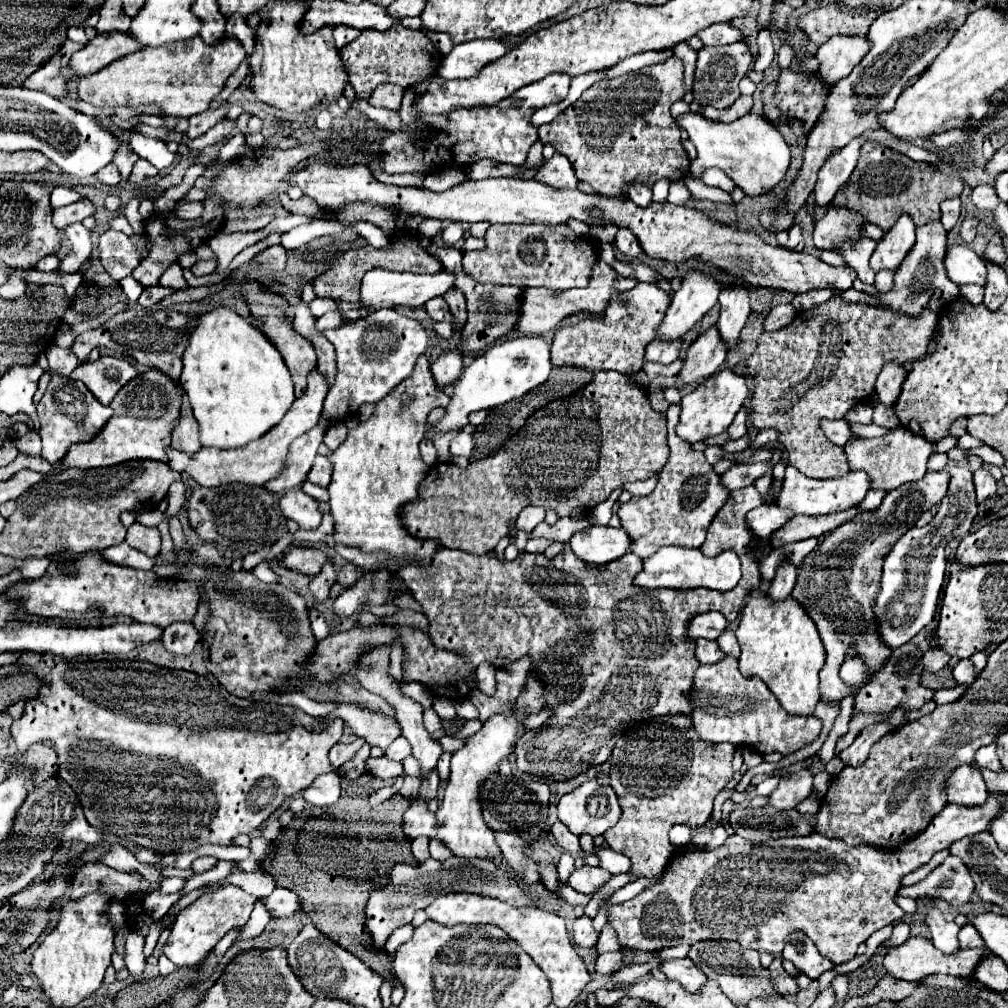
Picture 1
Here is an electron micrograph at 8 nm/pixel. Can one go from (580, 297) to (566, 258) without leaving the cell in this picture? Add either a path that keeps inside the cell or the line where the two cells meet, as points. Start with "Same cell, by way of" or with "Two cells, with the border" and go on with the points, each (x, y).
Two cells, with the border (523, 289), (527, 287), (544, 287), (555, 291), (566, 291), (574, 288), (585, 288), (591, 283), (595, 265), (601, 260)

